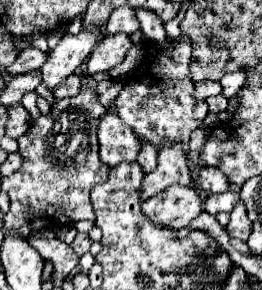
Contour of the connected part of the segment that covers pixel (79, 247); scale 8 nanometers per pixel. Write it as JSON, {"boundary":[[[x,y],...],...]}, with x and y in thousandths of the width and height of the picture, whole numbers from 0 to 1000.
{"boundary":[[[294,807],[286,828],[279,828],[279,841],[271,841],[271,855],[279,855],[302,883],[324,876],[324,869],[340,869],[340,848],[347,848],[347,821],[340,821],[332,807]]]}

